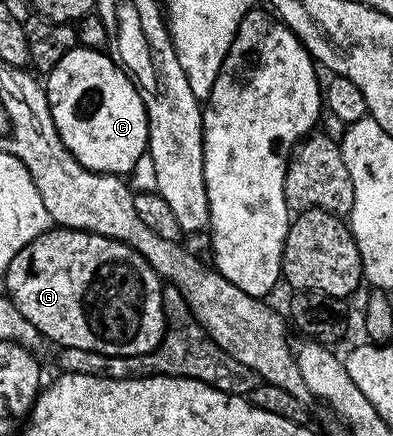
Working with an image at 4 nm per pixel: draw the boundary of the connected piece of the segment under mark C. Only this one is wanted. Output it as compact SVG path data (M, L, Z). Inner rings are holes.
M83 46L69 50L46 73L48 105L56 133L83 168L89 168L91 172L128 174L148 147L148 115L139 87L106 53Z

